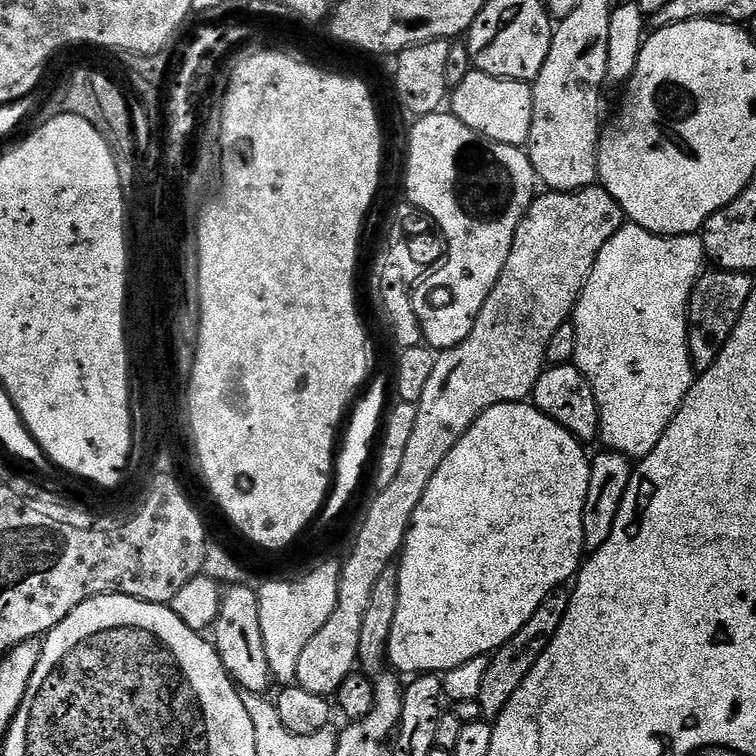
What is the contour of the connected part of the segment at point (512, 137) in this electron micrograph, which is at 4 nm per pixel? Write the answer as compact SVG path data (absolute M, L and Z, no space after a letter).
M468 72L458 86L450 92L450 112L470 130L490 138L490 142L502 142L515 148L527 145L530 138L530 122L534 118L534 98L531 83L523 80L494 78L485 72Z

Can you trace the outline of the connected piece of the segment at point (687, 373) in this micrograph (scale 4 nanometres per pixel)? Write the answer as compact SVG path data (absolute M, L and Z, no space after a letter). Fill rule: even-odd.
M631 222L616 231L591 261L588 281L574 313L578 334L574 363L600 407L598 440L607 451L622 454L633 462L644 460L658 446L666 426L670 426L691 390L694 373L688 353L688 303L705 268L704 241L699 235L659 236Z

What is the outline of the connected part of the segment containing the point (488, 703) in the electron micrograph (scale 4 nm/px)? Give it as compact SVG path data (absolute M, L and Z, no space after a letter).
M564 590L552 592L544 599L542 606L538 606L534 614L530 614L530 622L526 622L526 626L522 626L522 630L518 630L514 638L507 640L492 653L486 666L486 674L483 675L481 690L475 699L480 703L480 715L483 719L489 722L496 721L502 714L506 702L514 698L514 690L518 690L518 686L522 686L526 679L526 674L534 670L534 662L542 658L546 646L550 646L554 634L558 634L558 626L562 626L562 618L568 609L568 597L569 593Z

